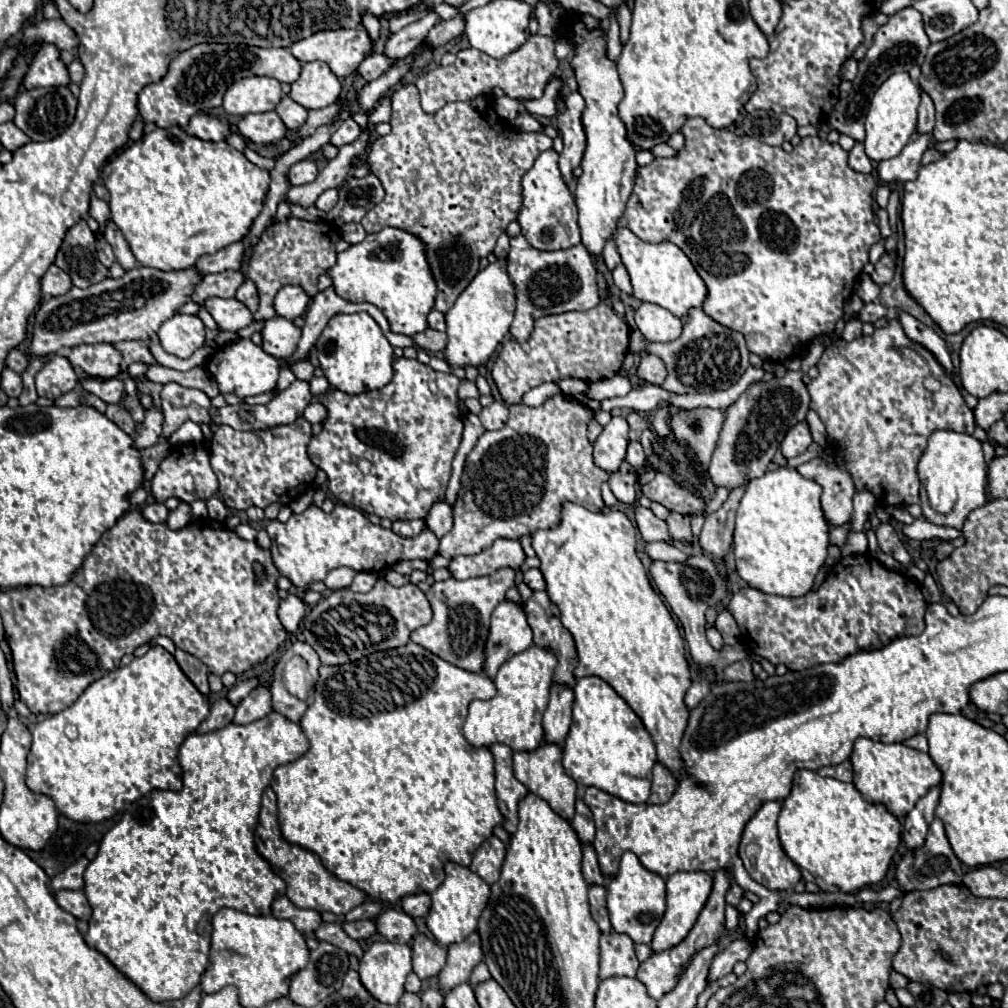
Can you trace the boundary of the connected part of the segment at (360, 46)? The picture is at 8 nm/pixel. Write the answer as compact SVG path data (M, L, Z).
M358 25L356 29L336 29L336 31L318 31L306 39L300 39L296 41L292 47L290 47L290 53L302 61L302 63L308 63L308 61L324 61L328 63L328 67L332 69L332 73L336 77L348 77L352 73L358 71L360 63L372 53L374 49L374 41L372 37L368 35L368 31L364 29L364 25Z

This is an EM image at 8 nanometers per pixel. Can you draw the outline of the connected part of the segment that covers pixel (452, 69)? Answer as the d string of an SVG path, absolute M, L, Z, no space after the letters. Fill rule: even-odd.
M532 35L532 41L528 41L528 47L516 49L516 53L510 53L504 59L488 57L486 53L478 49L464 49L456 55L456 61L448 67L436 67L428 71L426 75L416 79L416 87L420 91L422 109L426 113L436 113L444 107L444 103L454 101L472 101L480 95L486 95L490 89L500 87L508 97L512 99L524 99L524 97L540 97L544 91L544 85L558 69L558 59L554 55L554 41L550 37Z

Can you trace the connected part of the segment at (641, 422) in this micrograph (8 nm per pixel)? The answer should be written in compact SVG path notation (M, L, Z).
M632 411L632 413L626 415L626 421L628 421L628 425L630 425L630 439L638 441L640 435L642 435L642 431L648 427L646 419L644 419L642 415L638 415L636 411Z

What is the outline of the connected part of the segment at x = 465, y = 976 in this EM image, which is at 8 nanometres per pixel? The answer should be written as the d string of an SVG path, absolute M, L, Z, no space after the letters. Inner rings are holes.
M474 931L468 935L462 943L448 947L448 963L438 975L438 983L442 991L452 989L452 985L460 985L470 979L472 969L482 963L482 947L480 947L480 935Z

